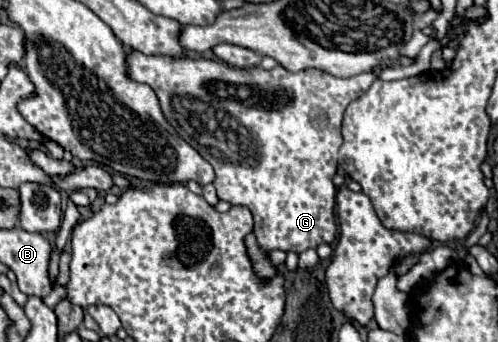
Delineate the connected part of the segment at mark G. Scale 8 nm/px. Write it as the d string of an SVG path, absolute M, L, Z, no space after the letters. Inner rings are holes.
M130 51L126 55L126 65L132 81L142 81L152 87L166 121L176 133L214 167L218 197L232 205L246 205L252 211L254 235L266 253L274 249L302 253L334 241L336 187L332 177L338 167L338 149L342 145L342 113L350 101L366 93L376 79L372 71L342 79L320 69L306 69L300 73L290 73L280 65L272 71L260 67L236 69L228 63L204 57L174 59L166 55L144 55L140 51Z

